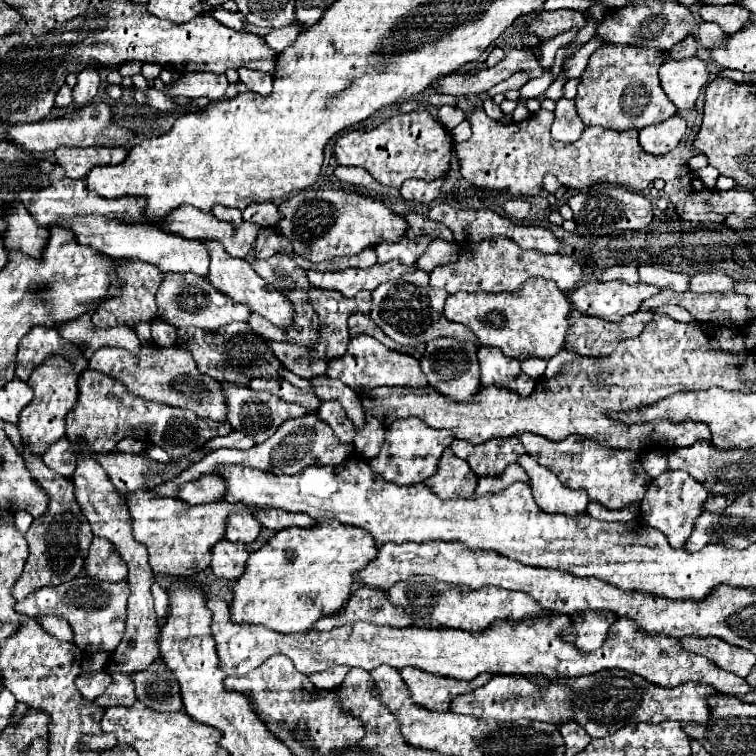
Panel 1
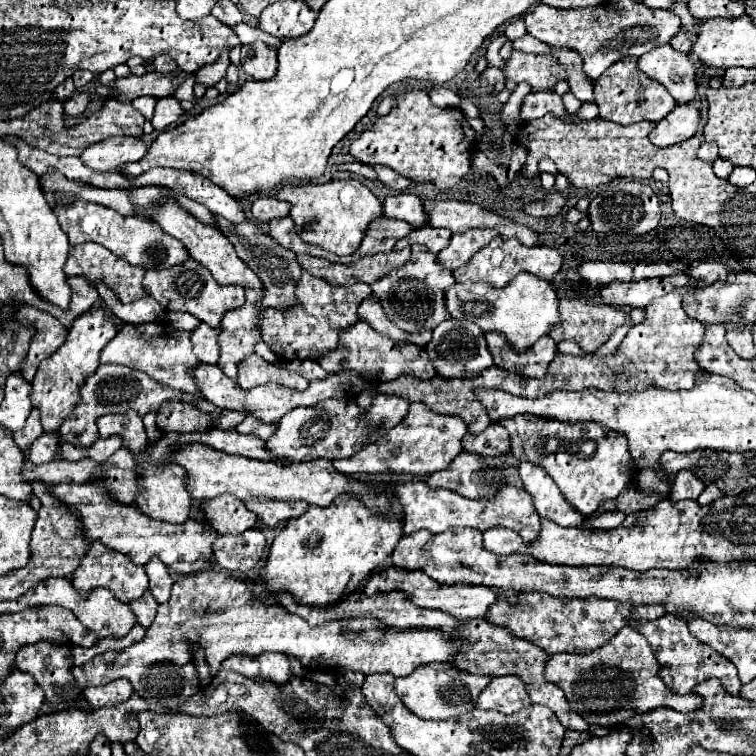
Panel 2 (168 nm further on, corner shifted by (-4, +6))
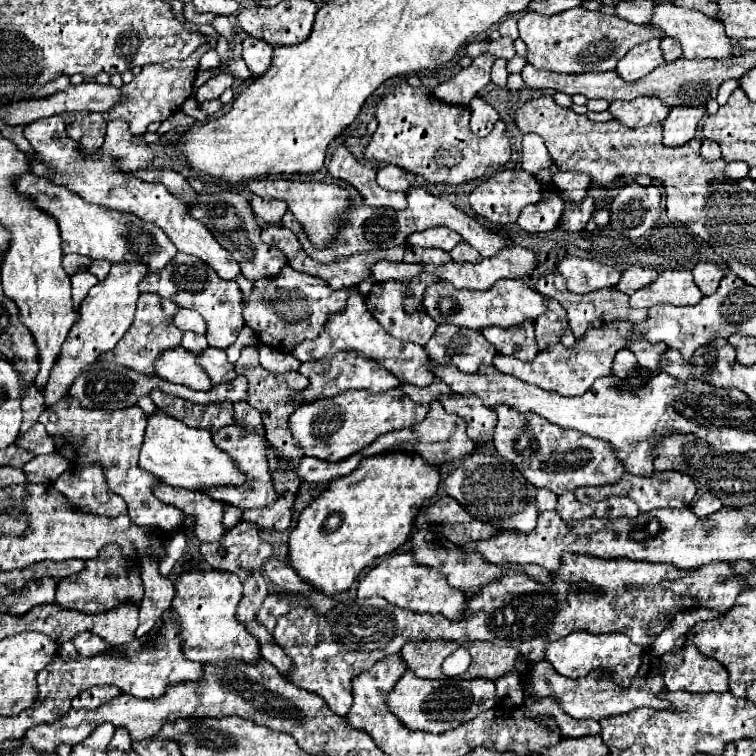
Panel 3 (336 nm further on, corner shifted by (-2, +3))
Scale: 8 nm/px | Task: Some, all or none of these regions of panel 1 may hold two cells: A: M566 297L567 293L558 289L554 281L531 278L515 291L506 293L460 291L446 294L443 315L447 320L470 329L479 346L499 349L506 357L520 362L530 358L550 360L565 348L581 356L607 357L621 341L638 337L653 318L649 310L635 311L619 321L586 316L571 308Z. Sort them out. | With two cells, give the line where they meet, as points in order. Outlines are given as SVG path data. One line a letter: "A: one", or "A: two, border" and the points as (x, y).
A: two, border (571, 308), (568, 313), (568, 331), (564, 338), (565, 347)

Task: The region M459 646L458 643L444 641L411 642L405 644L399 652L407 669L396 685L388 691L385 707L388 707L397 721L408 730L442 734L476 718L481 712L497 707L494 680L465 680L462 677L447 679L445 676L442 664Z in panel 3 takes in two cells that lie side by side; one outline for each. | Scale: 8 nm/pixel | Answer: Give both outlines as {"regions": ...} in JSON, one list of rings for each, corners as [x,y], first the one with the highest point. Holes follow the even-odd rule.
{"regions":[[[[444,641],[411,642],[405,644],[399,653],[407,669],[416,677],[445,681],[447,677],[442,664],[459,646],[458,643]]],[[[406,669],[396,685],[388,691],[385,707],[388,707],[397,721],[408,730],[442,734],[476,718],[481,712],[496,708],[496,697],[495,681],[488,678],[465,680],[461,677],[445,681],[423,679]]]]}

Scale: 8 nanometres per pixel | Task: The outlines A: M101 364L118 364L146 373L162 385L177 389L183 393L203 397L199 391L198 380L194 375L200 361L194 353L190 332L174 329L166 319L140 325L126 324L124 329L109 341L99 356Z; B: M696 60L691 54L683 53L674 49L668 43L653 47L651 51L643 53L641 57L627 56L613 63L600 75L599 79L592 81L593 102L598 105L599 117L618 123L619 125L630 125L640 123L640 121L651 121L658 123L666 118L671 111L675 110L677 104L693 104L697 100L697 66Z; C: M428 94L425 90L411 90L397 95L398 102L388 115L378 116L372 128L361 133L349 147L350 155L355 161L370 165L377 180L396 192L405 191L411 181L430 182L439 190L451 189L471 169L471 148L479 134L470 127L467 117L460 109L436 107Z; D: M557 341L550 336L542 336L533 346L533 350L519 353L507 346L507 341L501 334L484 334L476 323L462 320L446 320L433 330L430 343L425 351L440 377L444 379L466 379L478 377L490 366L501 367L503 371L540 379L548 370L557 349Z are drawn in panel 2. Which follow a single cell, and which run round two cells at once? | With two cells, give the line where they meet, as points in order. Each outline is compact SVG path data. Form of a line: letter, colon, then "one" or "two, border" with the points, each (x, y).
A: one
B: two, border (639, 57), (637, 59), (637, 66), (650, 78), (656, 80), (674, 99), (676, 104)
C: two, border (372, 167), (376, 164), (381, 164), (411, 180)
D: two, border (485, 334), (486, 346), (494, 365)

